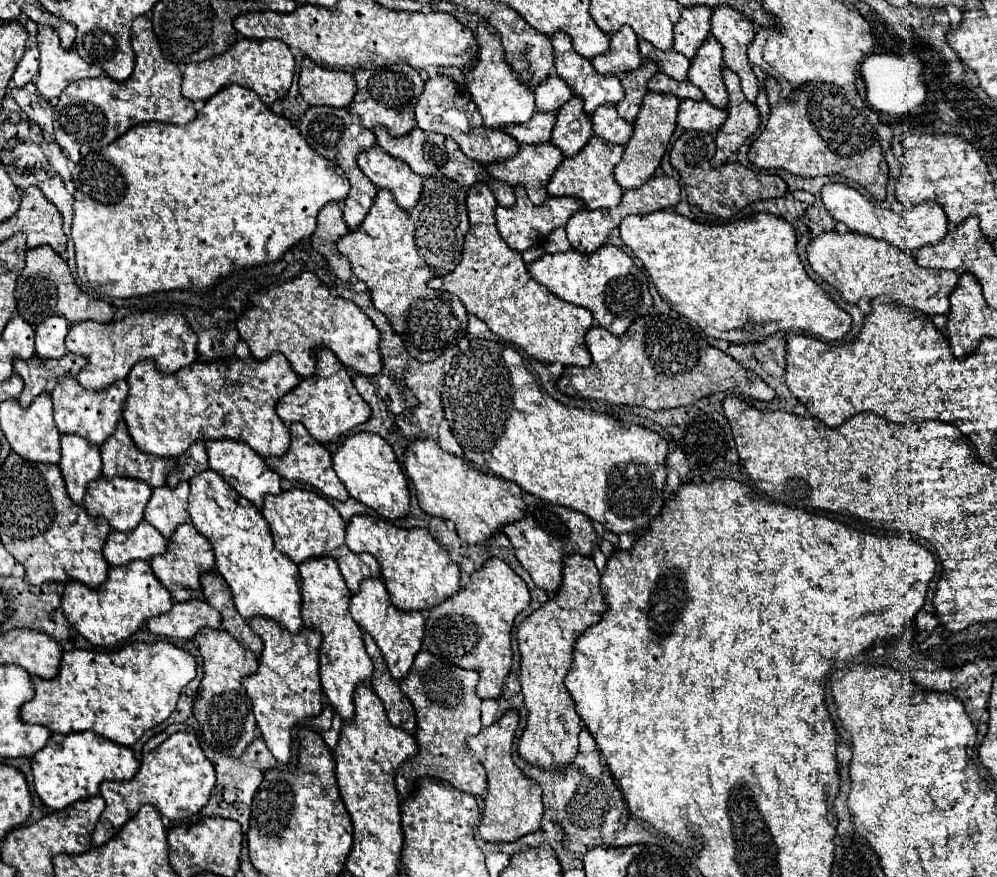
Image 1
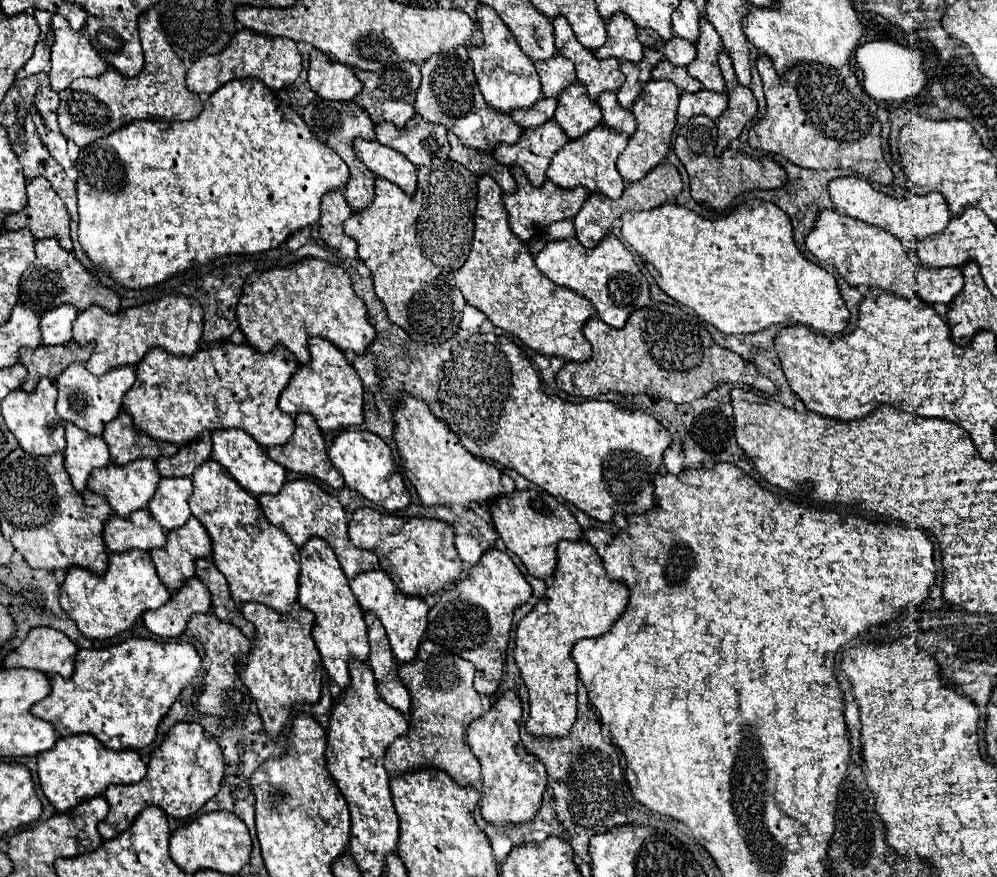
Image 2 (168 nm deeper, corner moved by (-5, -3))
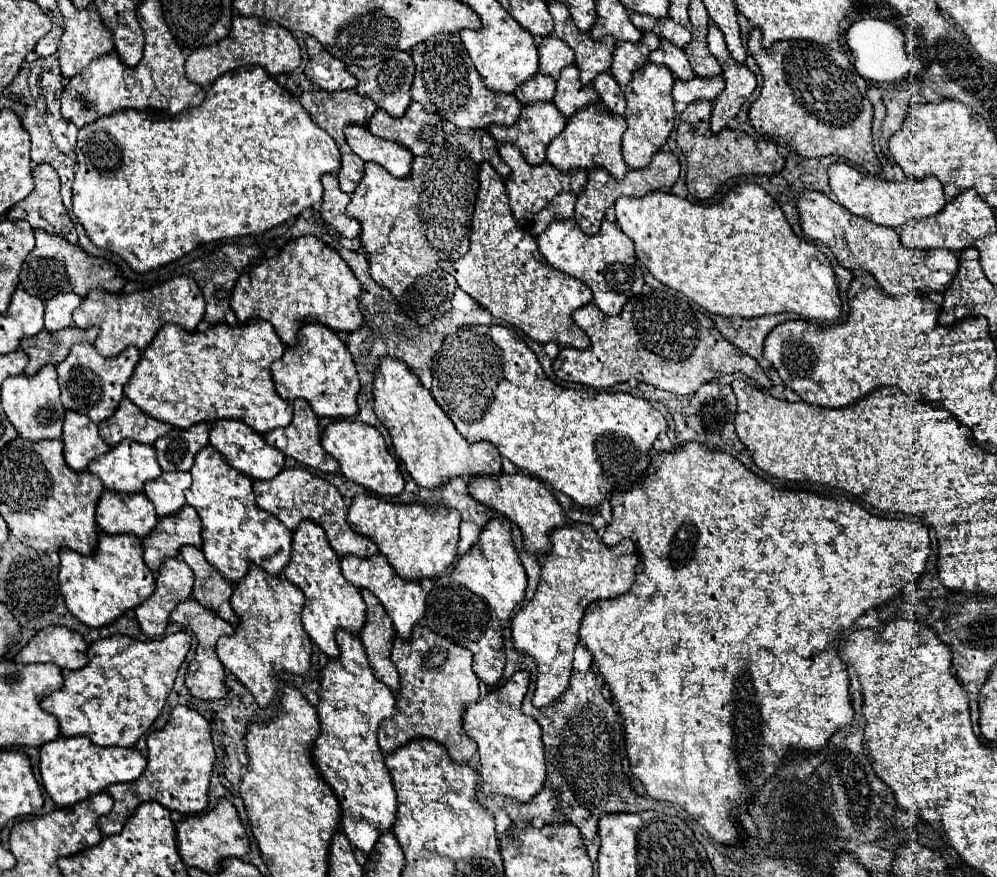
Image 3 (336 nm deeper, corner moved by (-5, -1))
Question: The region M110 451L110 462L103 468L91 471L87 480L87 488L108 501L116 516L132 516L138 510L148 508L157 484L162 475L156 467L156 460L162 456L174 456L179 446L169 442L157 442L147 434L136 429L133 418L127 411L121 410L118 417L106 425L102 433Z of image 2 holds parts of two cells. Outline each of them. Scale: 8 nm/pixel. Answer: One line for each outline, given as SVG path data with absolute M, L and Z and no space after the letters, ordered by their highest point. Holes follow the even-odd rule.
M121 410L118 417L106 425L102 433L110 451L113 465L125 465L135 460L158 460L162 456L174 456L179 446L169 442L157 442L136 429L133 418Z
M135 460L125 465L113 465L109 462L109 465L91 471L87 480L87 488L98 496L104 497L116 516L126 519L134 512L148 508L160 479L162 475L157 470L156 460Z

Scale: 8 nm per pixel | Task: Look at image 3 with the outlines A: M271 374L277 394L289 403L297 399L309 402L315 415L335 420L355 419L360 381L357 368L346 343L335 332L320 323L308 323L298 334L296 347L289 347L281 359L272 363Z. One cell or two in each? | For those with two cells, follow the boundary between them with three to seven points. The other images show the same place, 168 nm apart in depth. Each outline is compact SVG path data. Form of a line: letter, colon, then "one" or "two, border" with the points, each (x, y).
A: one

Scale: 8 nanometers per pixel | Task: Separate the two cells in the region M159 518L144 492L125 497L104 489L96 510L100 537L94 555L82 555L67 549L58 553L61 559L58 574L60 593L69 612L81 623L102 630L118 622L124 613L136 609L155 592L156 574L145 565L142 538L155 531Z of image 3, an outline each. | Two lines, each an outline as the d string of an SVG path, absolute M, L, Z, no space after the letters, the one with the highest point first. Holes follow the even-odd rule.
M105 488L97 504L96 523L98 530L106 535L131 534L146 538L155 531L159 518L153 503L144 495L144 492L125 497L124 494L109 493Z
M102 532L94 555L63 549L58 553L61 559L58 583L69 612L87 627L102 630L118 622L130 609L136 609L156 589L156 574L145 565L143 553L142 538L131 534L106 535Z

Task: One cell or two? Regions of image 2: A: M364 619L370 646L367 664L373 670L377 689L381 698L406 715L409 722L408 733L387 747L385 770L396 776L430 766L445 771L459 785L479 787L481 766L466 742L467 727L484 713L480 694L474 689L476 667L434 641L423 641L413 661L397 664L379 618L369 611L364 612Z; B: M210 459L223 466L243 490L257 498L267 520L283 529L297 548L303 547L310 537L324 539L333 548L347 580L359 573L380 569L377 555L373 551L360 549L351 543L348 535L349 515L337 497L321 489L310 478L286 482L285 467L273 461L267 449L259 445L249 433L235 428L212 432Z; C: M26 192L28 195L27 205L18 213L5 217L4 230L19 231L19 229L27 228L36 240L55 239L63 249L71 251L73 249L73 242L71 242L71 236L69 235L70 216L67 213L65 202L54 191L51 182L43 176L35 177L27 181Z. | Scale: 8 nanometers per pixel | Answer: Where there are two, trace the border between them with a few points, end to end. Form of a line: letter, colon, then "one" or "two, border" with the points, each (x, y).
A: two, border (398, 664), (398, 677), (410, 697), (410, 712), (407, 717)
B: two, border (286, 482), (277, 492), (265, 493), (257, 498)
C: one

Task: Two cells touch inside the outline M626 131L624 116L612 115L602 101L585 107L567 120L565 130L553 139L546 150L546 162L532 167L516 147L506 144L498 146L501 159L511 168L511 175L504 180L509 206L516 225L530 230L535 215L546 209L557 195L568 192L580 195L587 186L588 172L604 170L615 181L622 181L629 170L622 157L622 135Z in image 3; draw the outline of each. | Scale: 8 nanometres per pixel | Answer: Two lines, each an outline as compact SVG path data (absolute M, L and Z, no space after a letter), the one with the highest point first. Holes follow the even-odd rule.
M597 100L593 106L585 107L567 120L565 130L547 147L546 163L562 171L562 174L600 169L611 175L615 181L622 181L627 171L630 171L622 157L622 135L625 131L625 117L612 115L603 102Z
M506 144L498 146L501 159L511 168L511 175L504 180L509 206L513 212L516 225L523 230L530 230L533 226L535 215L546 209L557 195L568 192L580 195L587 186L588 172L579 170L572 174L562 174L555 167L544 162L543 165L532 167L526 163L525 158L516 147Z

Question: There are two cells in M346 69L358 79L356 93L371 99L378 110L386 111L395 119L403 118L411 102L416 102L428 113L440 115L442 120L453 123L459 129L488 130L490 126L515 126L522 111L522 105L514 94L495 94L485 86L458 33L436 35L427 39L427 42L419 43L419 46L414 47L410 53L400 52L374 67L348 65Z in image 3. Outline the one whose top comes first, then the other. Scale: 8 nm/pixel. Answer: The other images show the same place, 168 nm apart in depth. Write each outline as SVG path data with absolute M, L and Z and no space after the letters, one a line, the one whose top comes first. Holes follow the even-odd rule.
M458 33L429 38L414 47L410 54L416 67L410 89L412 102L421 104L425 111L440 115L442 120L464 130L515 126L522 111L521 103L514 94L495 94L485 86Z
M400 52L398 55L386 60L386 62L377 63L374 67L359 67L356 65L346 66L347 71L358 79L356 93L367 97L375 103L378 110L386 111L390 117L400 119L405 116L407 108L411 105L411 84L415 76L415 63L410 53Z

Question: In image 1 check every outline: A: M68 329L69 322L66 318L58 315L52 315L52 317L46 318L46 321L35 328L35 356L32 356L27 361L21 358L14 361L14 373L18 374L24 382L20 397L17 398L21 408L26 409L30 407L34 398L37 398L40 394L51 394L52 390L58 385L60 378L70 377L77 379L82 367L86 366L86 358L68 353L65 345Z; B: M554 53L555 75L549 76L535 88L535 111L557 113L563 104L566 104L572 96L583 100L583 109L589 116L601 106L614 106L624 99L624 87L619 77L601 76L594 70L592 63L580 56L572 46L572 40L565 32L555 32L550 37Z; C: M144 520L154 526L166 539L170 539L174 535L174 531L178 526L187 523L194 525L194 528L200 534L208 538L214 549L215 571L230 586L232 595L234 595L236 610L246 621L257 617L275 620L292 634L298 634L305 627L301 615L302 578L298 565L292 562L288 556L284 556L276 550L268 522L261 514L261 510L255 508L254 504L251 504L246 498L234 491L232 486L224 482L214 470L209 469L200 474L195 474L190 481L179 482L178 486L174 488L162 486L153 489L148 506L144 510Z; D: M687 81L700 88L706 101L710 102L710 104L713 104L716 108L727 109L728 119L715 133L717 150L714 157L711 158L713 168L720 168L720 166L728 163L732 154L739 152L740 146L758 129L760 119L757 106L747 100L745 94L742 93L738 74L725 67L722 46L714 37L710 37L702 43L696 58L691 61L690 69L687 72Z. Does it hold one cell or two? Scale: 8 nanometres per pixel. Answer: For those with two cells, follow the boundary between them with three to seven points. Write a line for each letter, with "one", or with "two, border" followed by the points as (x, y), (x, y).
A: two, border (67, 353), (58, 359), (45, 359), (37, 357), (35, 354)
B: two, border (555, 75), (567, 85), (573, 95)
C: two, border (189, 481), (188, 515), (191, 522)
D: two, border (725, 67), (721, 74), (727, 91), (727, 108)

